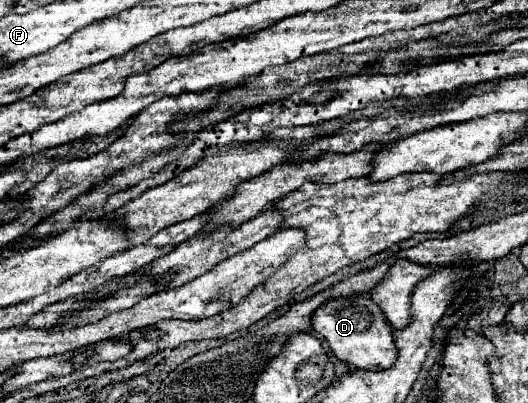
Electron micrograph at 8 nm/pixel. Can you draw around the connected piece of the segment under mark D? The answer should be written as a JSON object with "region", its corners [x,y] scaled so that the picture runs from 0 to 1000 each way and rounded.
{"region":[[[699,727],[616,747],[593,772],[589,816],[619,846],[627,876],[642,896],[653,896],[669,916],[737,916],[752,896],[744,811],[733,801],[722,767],[699,742]]]}

